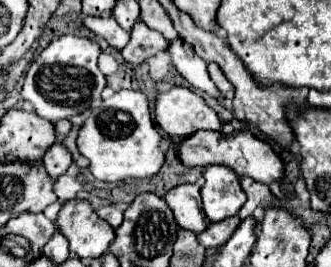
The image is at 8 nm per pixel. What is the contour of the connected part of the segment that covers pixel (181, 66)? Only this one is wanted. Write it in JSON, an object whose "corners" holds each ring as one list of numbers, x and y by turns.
{"corners":[[173,39,167,47,167,53,175,65,175,69,195,87,205,91,211,97,217,97,217,87,211,81,209,73,207,73,207,65,203,59,199,59,199,55,191,49,191,45,187,45,181,39]]}

